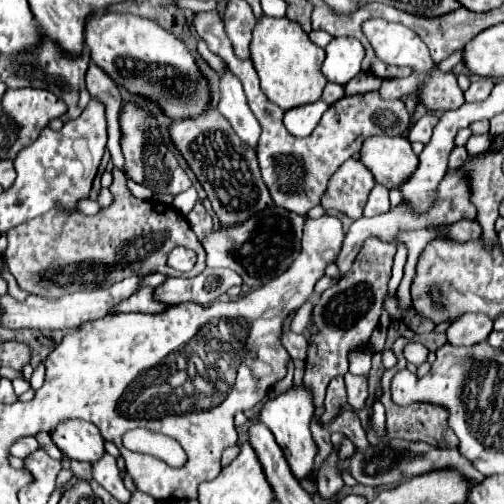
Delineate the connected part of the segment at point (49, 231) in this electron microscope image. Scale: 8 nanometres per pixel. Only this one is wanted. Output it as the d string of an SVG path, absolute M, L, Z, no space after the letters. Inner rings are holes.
M113 168L111 174L113 174L113 182L109 190L113 194L113 202L109 208L101 208L99 214L87 216L79 210L77 214L65 214L65 210L49 210L49 214L43 214L41 218L33 218L7 232L7 242L9 242L5 250L7 266L9 266L9 272L17 278L17 284L21 290L35 294L35 296L43 296L43 298L61 298L61 294L71 294L73 290L111 286L113 282L123 280L125 276L133 276L137 272L157 270L161 274L175 276L175 270L167 266L167 256L175 246L191 248L197 254L195 268L191 272L185 272L185 276L195 276L205 270L205 250L197 242L183 214L169 204L163 204L157 200L135 198L127 188L125 172L121 172L119 168ZM75 272L77 272L77 280L79 278L85 278L85 280L73 284Z

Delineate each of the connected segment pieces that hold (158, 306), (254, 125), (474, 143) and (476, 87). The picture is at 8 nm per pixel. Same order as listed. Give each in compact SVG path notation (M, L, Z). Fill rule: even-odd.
M145 286L141 290L137 290L137 294L123 300L119 306L115 306L113 314L119 314L119 312L163 312L165 308L167 308L165 302L157 302L157 298L153 298L153 288Z
M227 68L221 74L219 90L221 90L219 92L221 100L217 106L219 112L229 120L229 124L239 134L239 138L255 148L259 134L261 134L261 126L255 120L255 116L247 104L247 98L243 94L243 86L241 86L239 78L233 72L229 72Z
M483 134L483 136L471 136L469 140L467 140L467 144L465 144L465 148L467 148L467 152L469 154L481 154L481 152L485 152L489 146L491 146L491 142L493 142L493 138L487 134Z
M483 78L483 80L471 82L471 86L465 90L465 102L485 100L491 90L493 90L493 82L491 82L491 80L485 80L485 78Z

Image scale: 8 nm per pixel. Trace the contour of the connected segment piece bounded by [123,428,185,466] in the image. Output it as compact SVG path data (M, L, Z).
M147 428L129 430L123 436L123 446L133 450L133 452L145 452L145 454L157 456L171 466L183 466L185 464L185 452L173 438L151 432Z

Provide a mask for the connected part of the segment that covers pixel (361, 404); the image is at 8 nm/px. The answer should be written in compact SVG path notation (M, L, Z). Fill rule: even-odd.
M345 374L345 384L347 384L347 394L349 394L349 406L353 410L363 410L367 408L367 398L369 398L369 388L367 388L367 378L365 376L353 376Z

